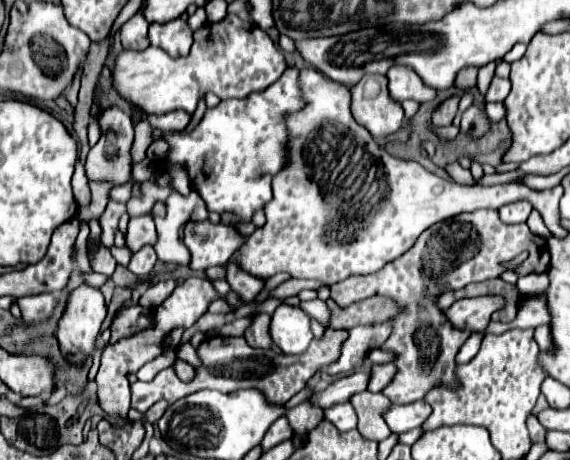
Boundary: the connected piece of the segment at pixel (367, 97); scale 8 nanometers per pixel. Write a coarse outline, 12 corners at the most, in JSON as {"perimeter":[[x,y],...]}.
{"perimeter":[[385,76],[351,88],[353,116],[375,140],[403,126]]}

